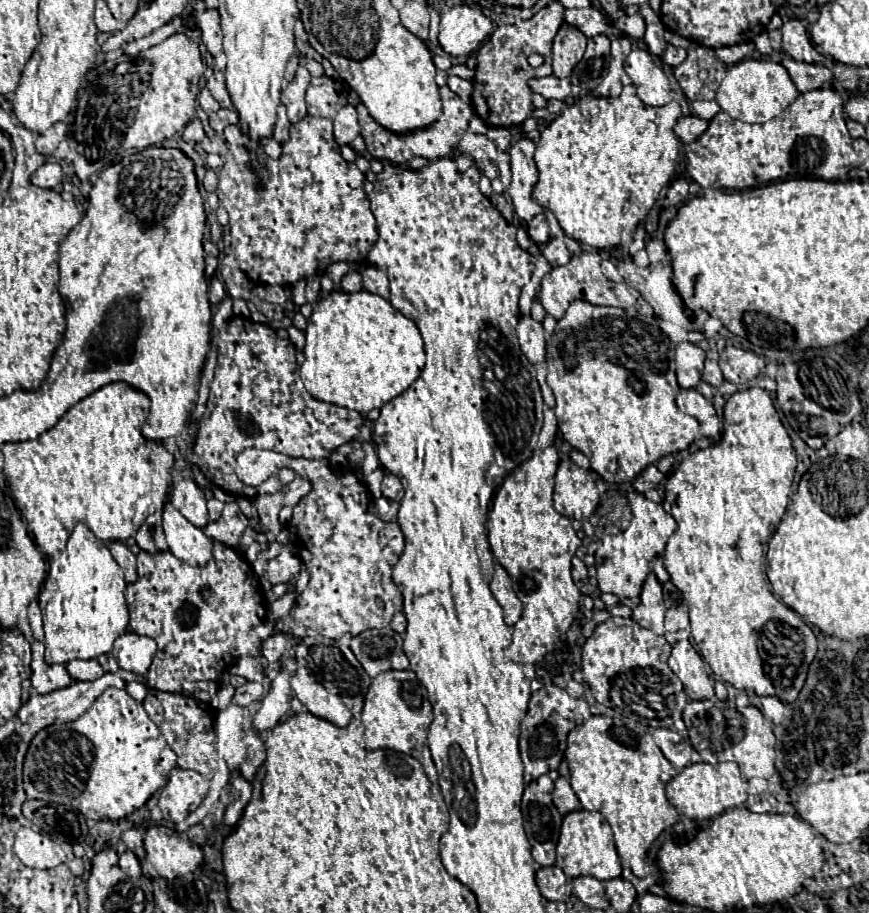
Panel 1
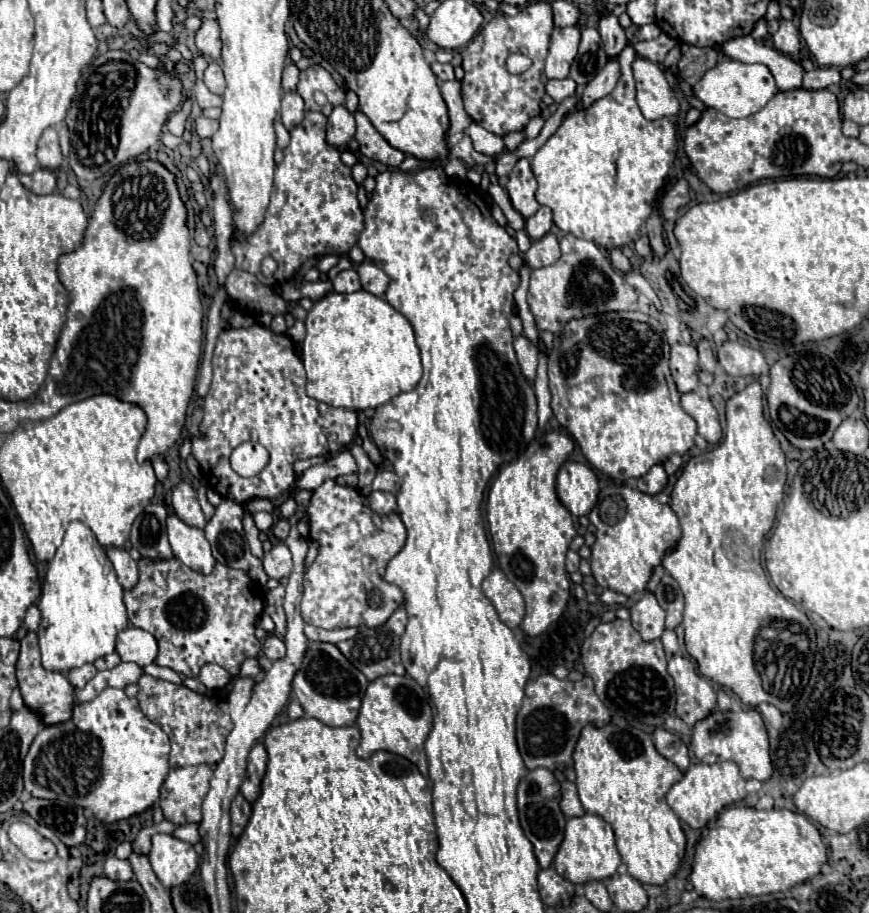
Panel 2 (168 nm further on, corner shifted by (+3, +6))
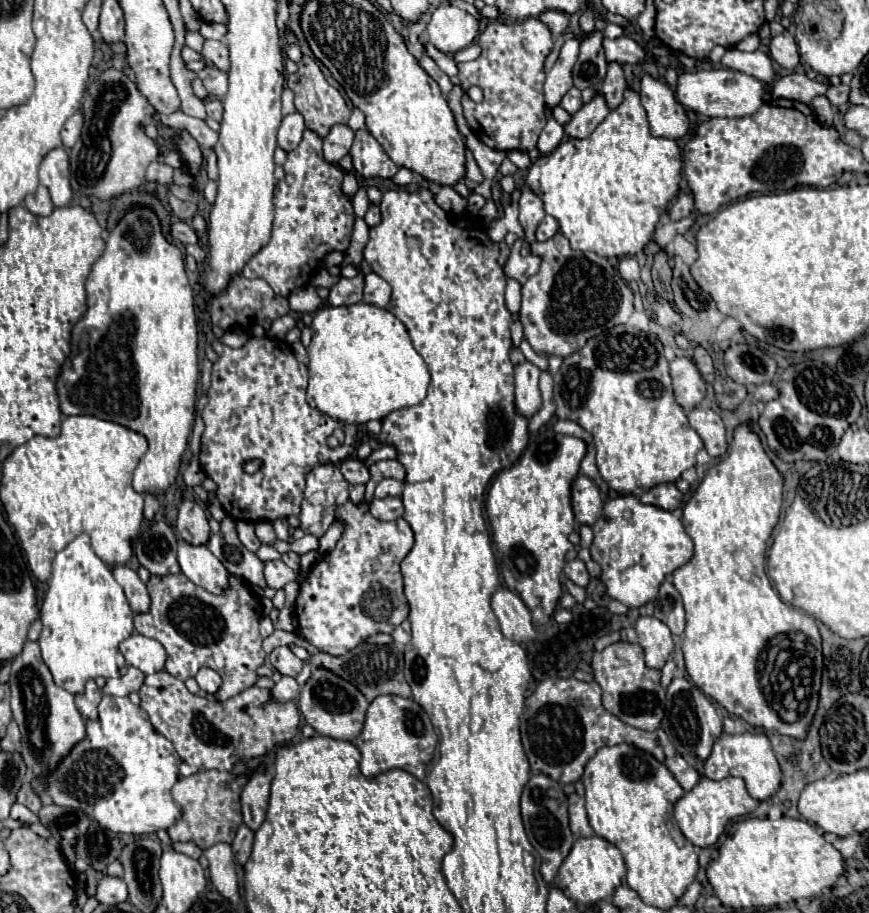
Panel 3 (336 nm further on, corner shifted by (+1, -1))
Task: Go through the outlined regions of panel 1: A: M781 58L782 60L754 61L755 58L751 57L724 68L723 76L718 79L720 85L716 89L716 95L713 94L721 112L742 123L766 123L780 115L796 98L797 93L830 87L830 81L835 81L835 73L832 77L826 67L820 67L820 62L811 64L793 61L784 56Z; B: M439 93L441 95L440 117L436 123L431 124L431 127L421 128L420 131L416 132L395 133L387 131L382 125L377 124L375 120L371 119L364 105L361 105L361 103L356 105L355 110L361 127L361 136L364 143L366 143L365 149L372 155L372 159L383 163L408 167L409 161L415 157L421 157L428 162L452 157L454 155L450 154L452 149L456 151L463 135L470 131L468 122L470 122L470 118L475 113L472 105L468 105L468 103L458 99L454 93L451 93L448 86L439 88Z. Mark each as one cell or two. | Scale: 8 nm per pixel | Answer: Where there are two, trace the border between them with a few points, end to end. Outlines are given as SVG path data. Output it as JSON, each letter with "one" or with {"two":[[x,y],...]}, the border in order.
{"A":{"two":[[776,60],[786,72],[787,78],[797,92]]},"B":"one"}

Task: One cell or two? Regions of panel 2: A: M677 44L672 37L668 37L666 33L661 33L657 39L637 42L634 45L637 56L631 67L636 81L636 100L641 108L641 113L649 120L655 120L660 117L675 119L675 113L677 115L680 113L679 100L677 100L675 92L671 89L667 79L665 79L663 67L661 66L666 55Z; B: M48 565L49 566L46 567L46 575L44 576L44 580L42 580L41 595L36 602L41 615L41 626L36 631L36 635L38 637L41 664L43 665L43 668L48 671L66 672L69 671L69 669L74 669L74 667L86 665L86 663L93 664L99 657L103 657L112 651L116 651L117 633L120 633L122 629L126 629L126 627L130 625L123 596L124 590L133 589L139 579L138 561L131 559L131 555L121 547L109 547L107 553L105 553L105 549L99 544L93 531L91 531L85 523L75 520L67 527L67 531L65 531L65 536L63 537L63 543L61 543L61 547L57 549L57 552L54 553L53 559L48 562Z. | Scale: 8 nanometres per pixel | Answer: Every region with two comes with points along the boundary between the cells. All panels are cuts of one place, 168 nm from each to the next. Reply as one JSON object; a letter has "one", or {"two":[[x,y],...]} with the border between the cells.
{"A":{"two":[[637,55],[648,58],[660,65]]},"B":{"two":[[107,553],[106,556],[112,564],[118,583],[124,589]]}}

